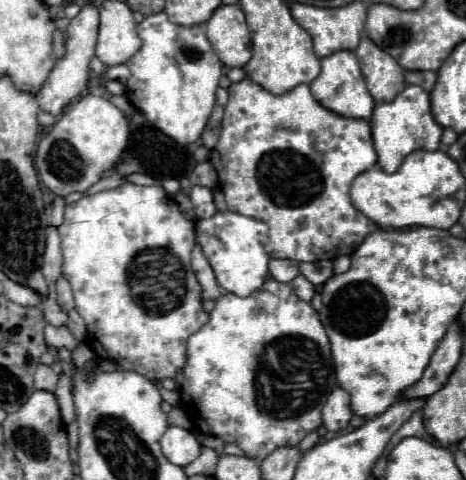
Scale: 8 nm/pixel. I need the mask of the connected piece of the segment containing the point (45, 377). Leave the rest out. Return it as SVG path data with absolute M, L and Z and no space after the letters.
M40 364L40 366L36 368L36 376L34 376L34 388L54 392L56 382L58 382L58 374L56 374L56 372L54 372L50 366Z

